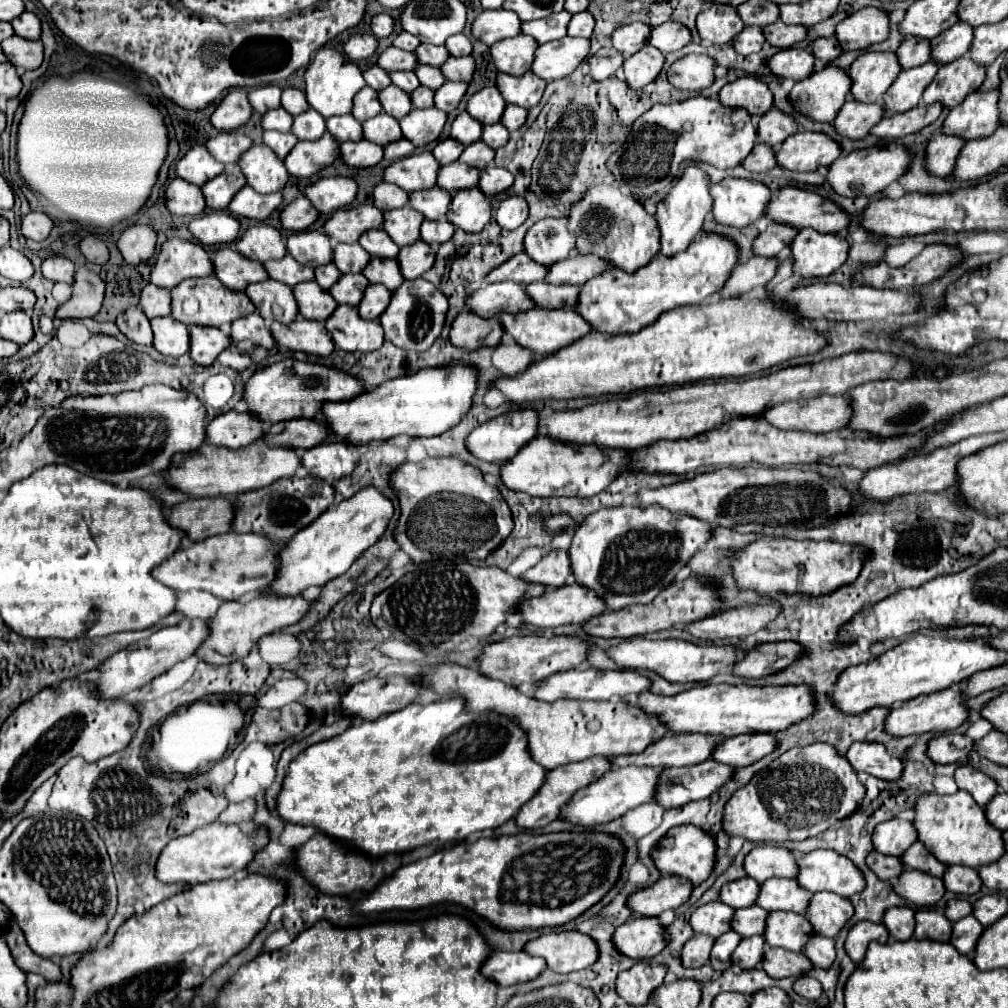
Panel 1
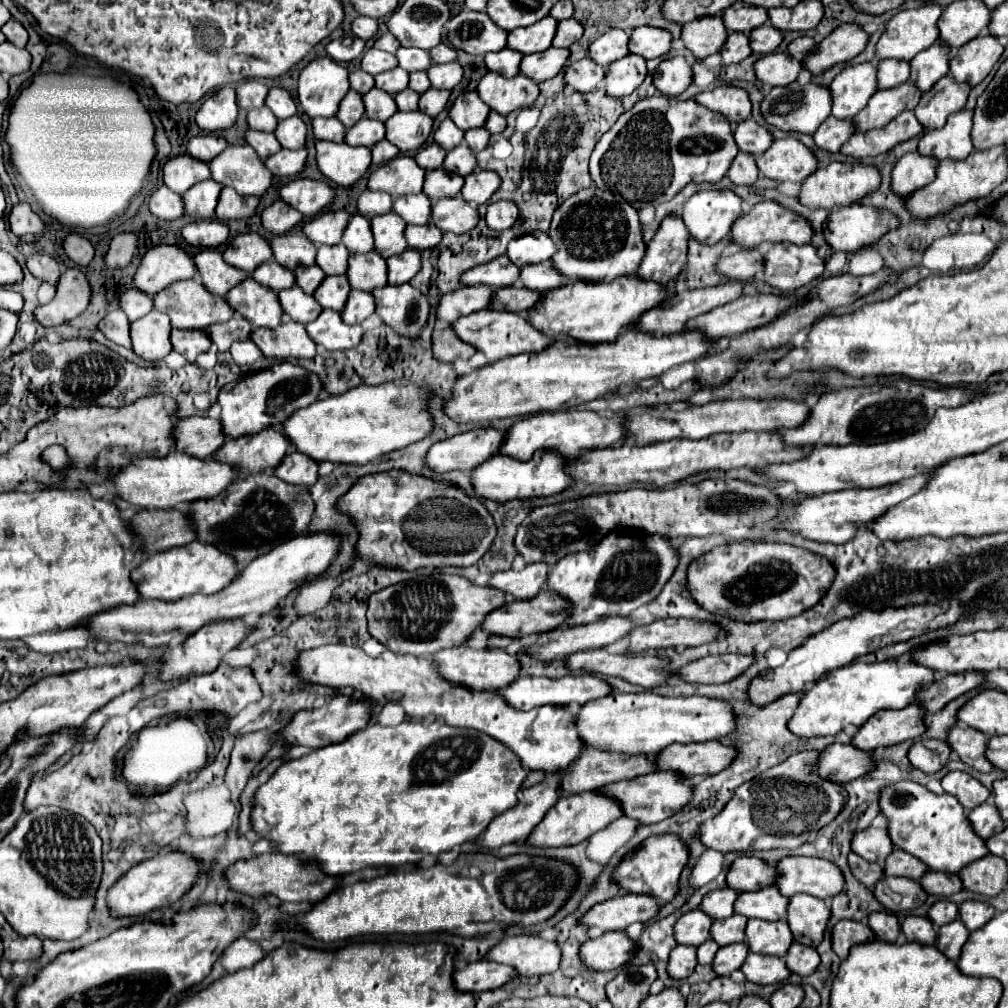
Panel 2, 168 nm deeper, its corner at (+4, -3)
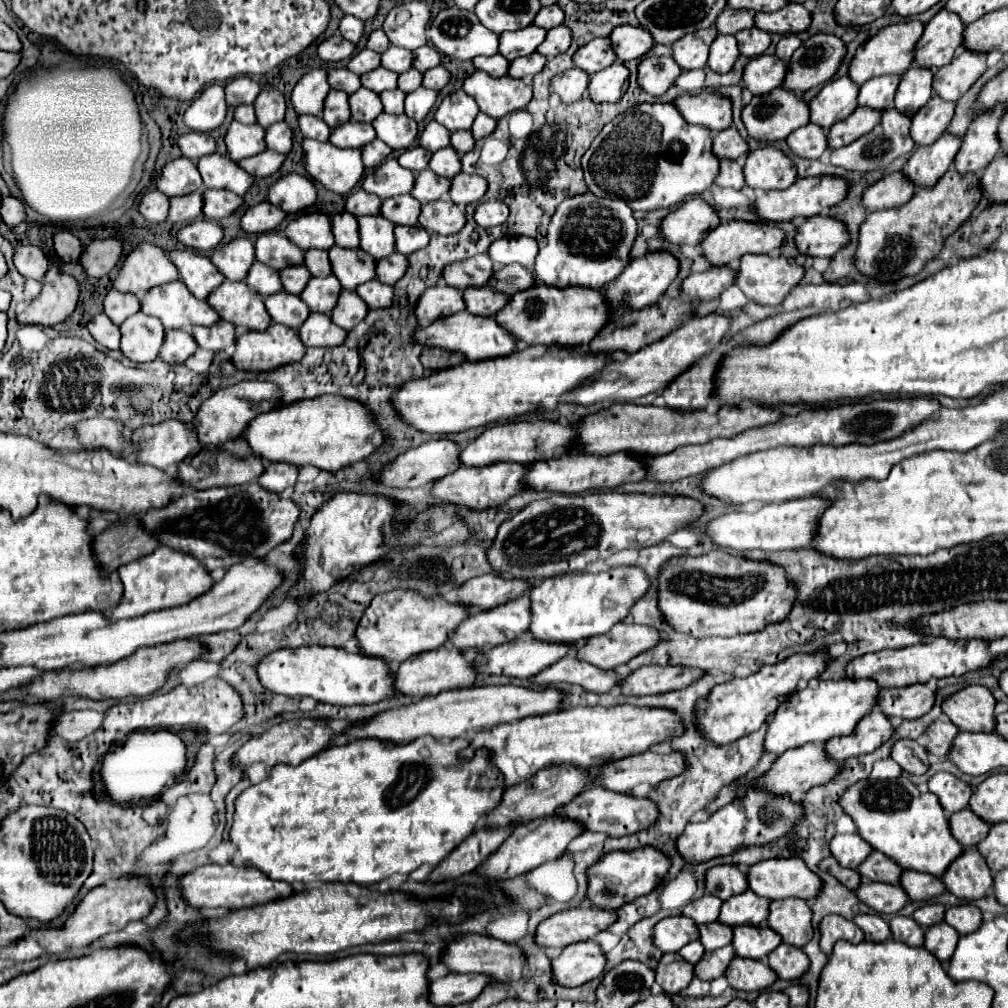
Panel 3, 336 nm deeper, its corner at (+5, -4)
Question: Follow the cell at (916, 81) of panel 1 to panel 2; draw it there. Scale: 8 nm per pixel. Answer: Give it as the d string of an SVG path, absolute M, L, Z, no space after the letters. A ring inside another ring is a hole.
M906 81L900 87L880 89L876 95L872 95L866 109L860 111L860 115L854 117L858 131L870 131L888 125L896 115L902 111L910 111L920 101L920 89L916 83Z

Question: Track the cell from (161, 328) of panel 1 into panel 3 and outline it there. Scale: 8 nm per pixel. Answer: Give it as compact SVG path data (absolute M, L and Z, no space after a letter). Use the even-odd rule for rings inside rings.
M137 312L135 316L127 318L121 326L121 352L129 360L141 364L141 362L153 362L161 350L165 328L159 324L159 320Z

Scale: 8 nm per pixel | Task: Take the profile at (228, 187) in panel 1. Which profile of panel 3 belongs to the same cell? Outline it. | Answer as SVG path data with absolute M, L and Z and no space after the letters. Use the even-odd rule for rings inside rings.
M201 192L171 198L171 208L169 208L167 222L169 224L191 224L191 222L203 218L201 208L203 208Z

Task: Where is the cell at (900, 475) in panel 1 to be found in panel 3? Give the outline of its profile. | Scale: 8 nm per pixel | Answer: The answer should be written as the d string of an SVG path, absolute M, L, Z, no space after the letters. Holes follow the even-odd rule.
M809 496L807 500L789 500L781 504L765 504L757 512L729 512L707 524L707 534L713 544L719 548L733 548L737 552L747 550L765 550L765 552L783 552L783 550L813 550L810 547L819 516L829 506L827 500L819 496Z

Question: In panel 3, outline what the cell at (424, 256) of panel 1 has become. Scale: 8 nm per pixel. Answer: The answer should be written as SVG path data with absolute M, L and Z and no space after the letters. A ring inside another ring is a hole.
M393 252L387 258L375 260L375 274L383 284L395 284L407 270L407 258L399 252Z

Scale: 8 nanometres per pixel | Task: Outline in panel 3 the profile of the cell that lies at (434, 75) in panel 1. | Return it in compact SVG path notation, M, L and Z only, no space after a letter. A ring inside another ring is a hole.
M411 68L411 70L403 72L403 74L399 74L397 88L403 90L405 94L409 94L409 92L413 92L413 90L417 90L421 86L421 80L423 80L423 74L417 72L415 68Z

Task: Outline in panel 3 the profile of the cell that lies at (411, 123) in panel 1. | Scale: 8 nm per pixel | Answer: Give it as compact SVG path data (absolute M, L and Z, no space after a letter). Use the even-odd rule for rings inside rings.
M381 112L381 116L377 116L373 120L373 128L377 132L377 138L383 140L385 144L389 144L389 148L393 150L405 150L409 148L415 138L417 138L417 122L411 120L405 114L385 114Z

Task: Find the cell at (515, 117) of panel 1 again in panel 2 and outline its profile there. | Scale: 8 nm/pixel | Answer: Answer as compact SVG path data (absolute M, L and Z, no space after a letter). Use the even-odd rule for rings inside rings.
M490 111L488 121L486 121L484 127L486 127L492 135L500 135L500 133L506 129L506 117L500 115L500 113L496 113L496 111Z

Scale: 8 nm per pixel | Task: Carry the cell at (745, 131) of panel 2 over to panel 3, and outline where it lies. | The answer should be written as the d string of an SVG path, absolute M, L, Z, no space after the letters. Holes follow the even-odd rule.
M733 126L727 128L727 130L723 130L723 132L713 134L711 138L715 138L713 146L711 146L713 156L719 158L719 160L721 158L737 160L739 156L743 156L747 152L747 142L739 136L739 132Z

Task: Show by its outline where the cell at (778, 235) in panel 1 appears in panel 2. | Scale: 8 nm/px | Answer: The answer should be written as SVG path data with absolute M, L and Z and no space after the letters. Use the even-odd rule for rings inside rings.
M758 249L752 251L738 251L728 255L724 261L718 263L718 271L724 273L728 279L752 279L764 267L764 257Z

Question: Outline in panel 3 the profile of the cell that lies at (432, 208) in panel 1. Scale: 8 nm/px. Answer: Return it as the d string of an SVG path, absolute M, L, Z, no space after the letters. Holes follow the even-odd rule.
M393 196L381 202L381 216L391 220L393 224L415 226L421 212L421 204L411 196Z

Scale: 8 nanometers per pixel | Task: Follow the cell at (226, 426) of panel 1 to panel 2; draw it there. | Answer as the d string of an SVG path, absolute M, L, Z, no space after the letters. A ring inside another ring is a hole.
M188 417L180 419L174 427L176 449L198 459L212 457L228 439L222 431L222 423L212 417Z

